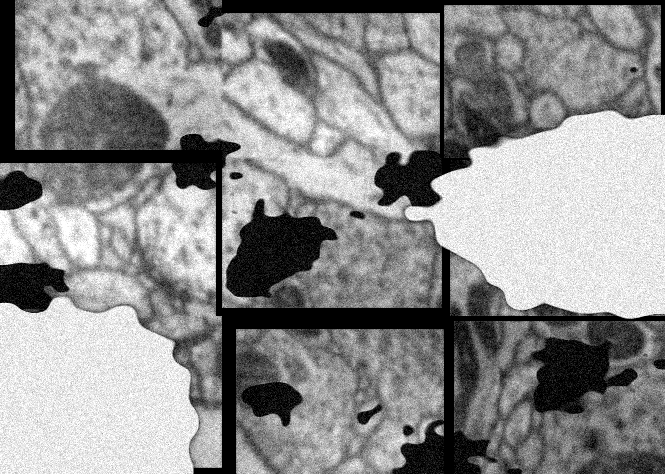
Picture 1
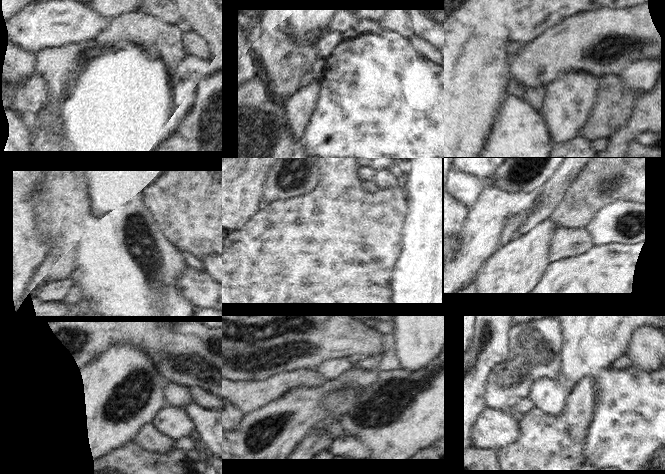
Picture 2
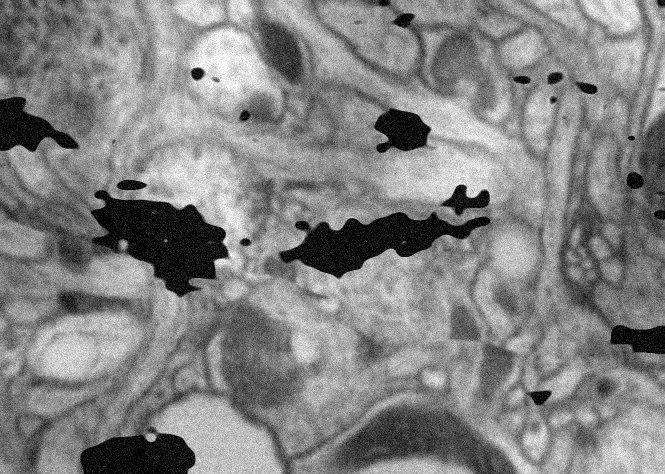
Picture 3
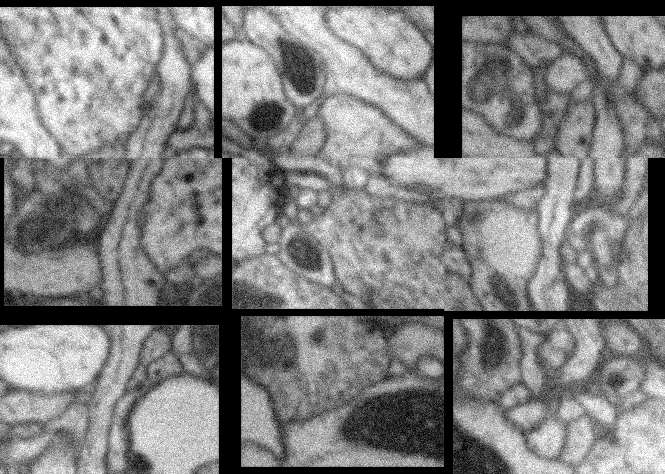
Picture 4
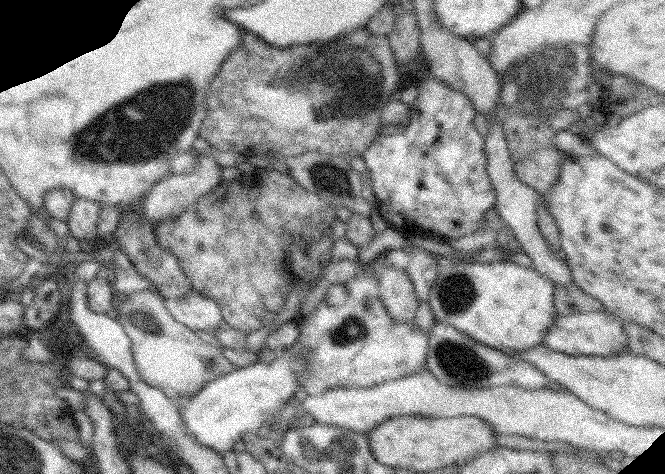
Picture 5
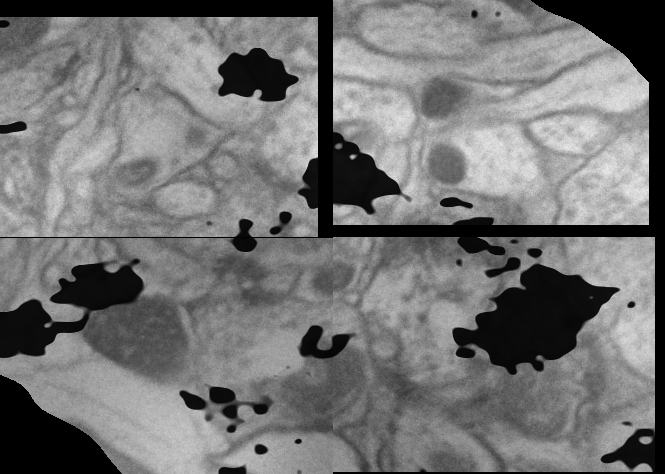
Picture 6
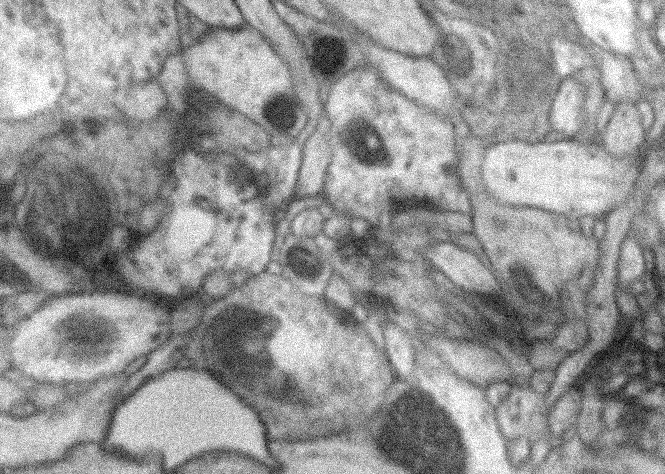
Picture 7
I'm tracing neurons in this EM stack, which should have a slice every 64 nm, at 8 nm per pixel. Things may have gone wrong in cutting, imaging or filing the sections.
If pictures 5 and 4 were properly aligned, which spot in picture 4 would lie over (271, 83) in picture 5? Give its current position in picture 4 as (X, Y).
(298, 367)

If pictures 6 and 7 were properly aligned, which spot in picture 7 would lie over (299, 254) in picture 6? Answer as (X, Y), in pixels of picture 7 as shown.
(342, 263)

